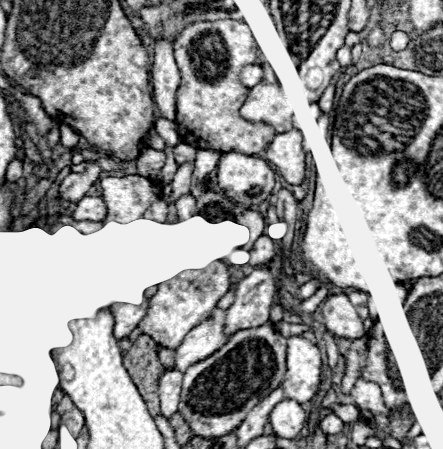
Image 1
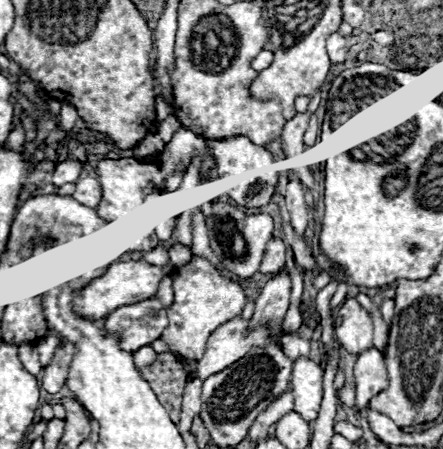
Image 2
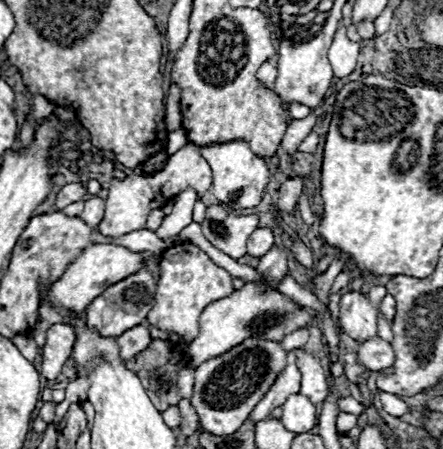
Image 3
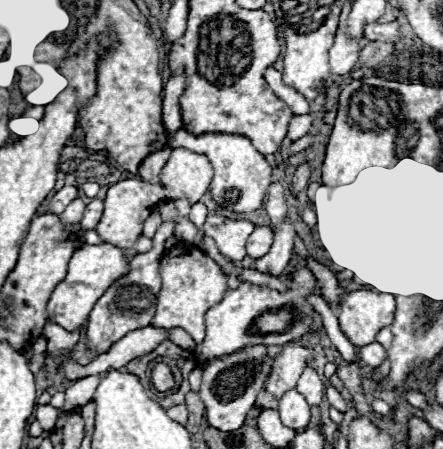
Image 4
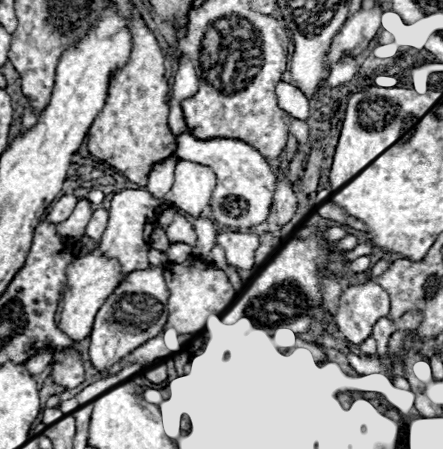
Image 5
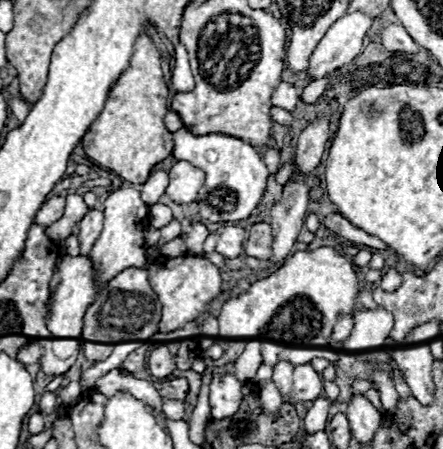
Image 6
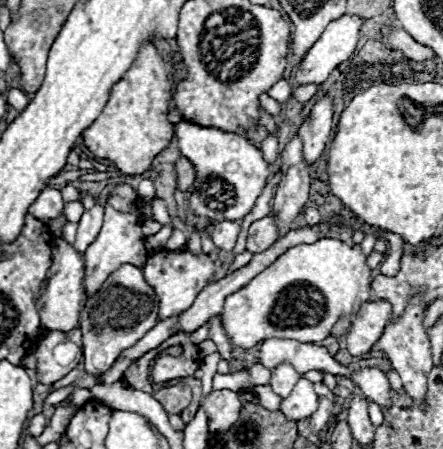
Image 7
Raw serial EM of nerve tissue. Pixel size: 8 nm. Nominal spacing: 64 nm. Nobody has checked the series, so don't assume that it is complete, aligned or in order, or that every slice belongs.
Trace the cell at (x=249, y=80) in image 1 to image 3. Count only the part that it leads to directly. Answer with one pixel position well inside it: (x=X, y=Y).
(x=266, y=73)

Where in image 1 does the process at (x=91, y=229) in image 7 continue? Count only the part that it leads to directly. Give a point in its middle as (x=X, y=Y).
(x=91, y=208)

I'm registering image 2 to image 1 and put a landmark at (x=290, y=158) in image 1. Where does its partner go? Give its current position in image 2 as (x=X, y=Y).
(x=295, y=146)

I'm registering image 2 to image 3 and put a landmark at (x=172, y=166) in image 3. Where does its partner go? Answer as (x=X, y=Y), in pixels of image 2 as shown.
(x=168, y=154)

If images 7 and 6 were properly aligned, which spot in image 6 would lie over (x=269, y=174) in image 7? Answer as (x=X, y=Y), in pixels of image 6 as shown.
(x=269, y=177)

